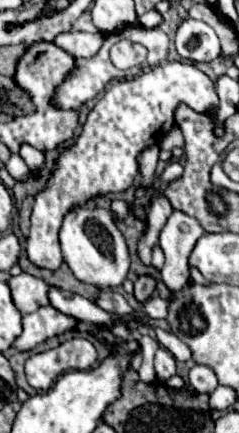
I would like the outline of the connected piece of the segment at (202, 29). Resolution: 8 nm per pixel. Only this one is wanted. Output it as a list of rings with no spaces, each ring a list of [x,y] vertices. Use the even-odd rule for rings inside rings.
[[[183,19],[175,35],[177,53],[193,63],[211,63],[221,55],[217,33],[203,21]]]

